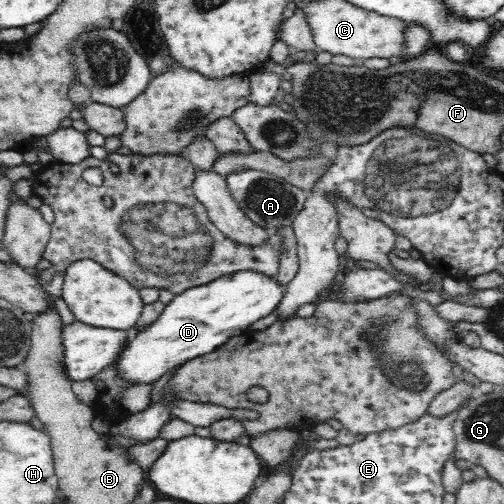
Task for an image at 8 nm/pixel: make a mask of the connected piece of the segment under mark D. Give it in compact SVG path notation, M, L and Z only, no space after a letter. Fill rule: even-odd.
M238 270L177 294L163 313L138 334L133 333L114 364L119 374L136 385L150 384L170 368L208 354L230 338L250 329L257 320L275 312L286 285L257 270Z

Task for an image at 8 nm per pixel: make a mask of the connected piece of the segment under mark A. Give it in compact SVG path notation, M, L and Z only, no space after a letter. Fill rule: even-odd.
M244 170L238 174L230 174L226 176L226 183L246 216L268 232L277 232L279 228L285 226L292 227L298 213L305 208L309 196L309 192L297 188L285 179L258 170Z

